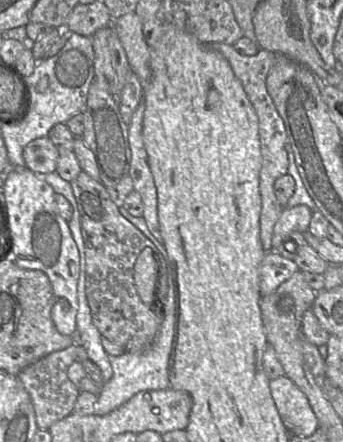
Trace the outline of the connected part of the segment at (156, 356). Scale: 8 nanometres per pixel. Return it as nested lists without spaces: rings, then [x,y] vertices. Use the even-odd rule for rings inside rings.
[[[173,282],[163,305],[163,321],[151,346],[143,351],[125,352],[121,356],[108,356],[113,375],[102,385],[94,404],[94,415],[105,415],[139,392],[164,390],[170,387],[168,362],[175,333],[176,304]]]

